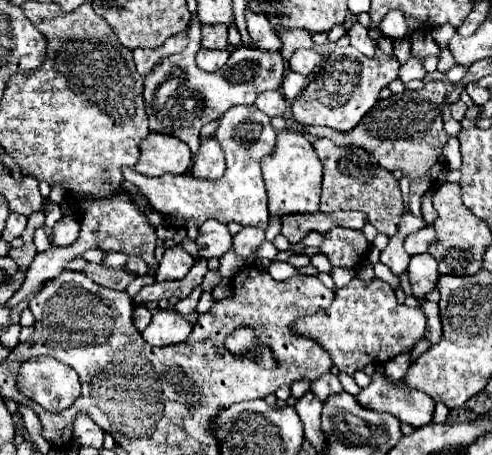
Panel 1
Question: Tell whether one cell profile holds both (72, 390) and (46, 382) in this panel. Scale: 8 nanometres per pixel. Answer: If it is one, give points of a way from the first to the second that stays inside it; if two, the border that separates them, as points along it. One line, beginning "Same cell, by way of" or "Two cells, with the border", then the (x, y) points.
Same cell, by way of (59, 386)

